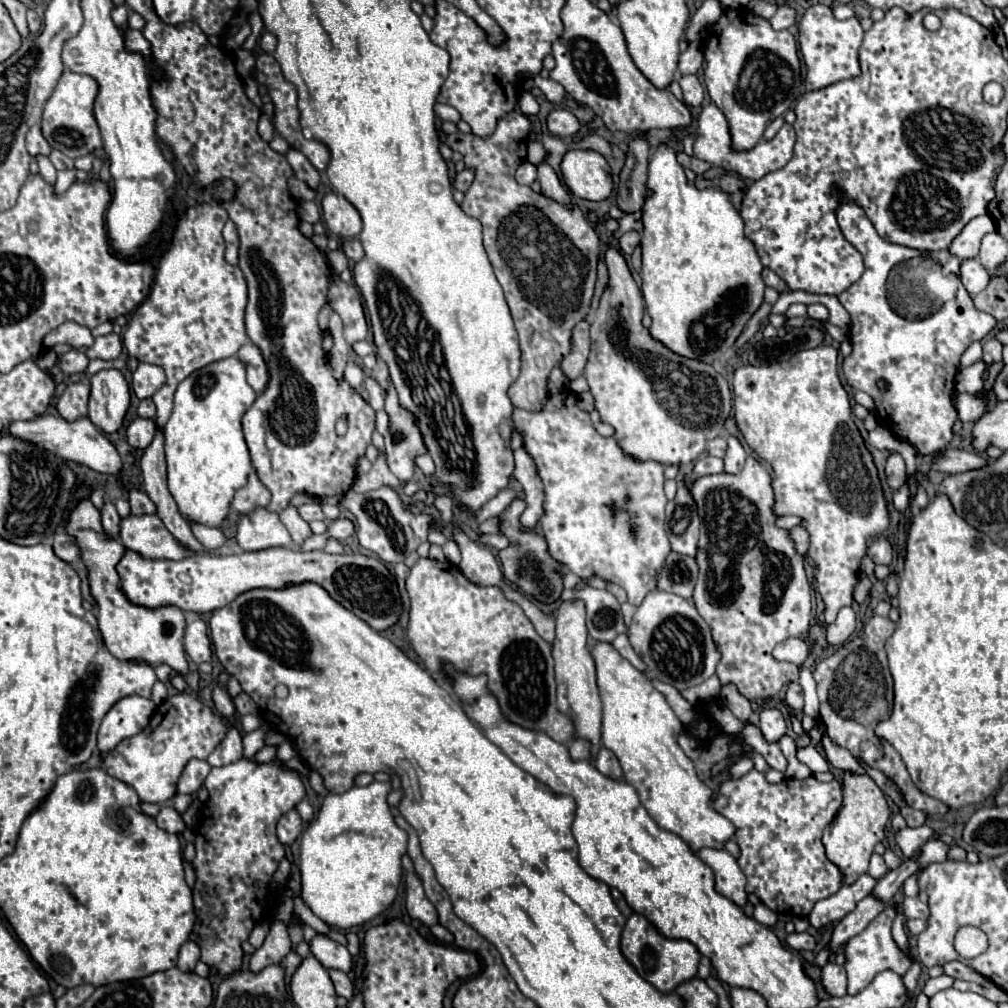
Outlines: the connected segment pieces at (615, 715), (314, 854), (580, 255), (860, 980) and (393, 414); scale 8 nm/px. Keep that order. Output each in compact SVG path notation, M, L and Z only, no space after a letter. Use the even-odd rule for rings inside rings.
M598 643L592 653L604 703L602 745L618 753L624 779L636 787L650 817L662 829L680 835L694 853L704 847L724 849L724 843L734 839L736 827L714 811L710 787L698 779L694 763L678 745L676 739L686 729L666 703L666 697L656 691L646 675L634 669L610 643ZM650 781L658 783L652 787Z
M372 781L366 787L352 787L346 793L326 795L318 817L300 836L301 896L304 903L330 927L346 931L378 917L396 897L402 881L402 855L406 853L408 833L402 831L390 813L386 795L392 791L390 783Z
M510 111L498 119L496 131L490 137L452 133L446 145L462 153L466 167L476 171L462 209L484 225L484 247L504 289L520 337L522 371L510 387L510 399L518 409L538 411L548 401L546 383L550 371L572 349L570 335L574 325L588 317L602 245L578 207L566 209L554 199L516 183L514 171L526 159L528 133L528 117L520 111Z
M886 905L884 911L874 919L870 921L870 925L858 933L856 937L852 937L846 945L846 973L848 973L848 995L858 995L862 989L866 989L866 985L870 985L870 981L874 979L876 973L884 971L884 969L894 969L898 975L904 975L908 969L910 969L910 959L904 951L900 951L900 947L894 943L892 939L892 933L890 933L890 927L892 927L892 921L896 917L896 911Z
M392 385L386 395L386 413L390 417L390 437L384 439L386 463L390 471L402 483L406 483L414 473L414 457L426 453L426 447L422 445L422 435L414 425L414 417L410 417L410 413L398 405L398 395L394 393Z

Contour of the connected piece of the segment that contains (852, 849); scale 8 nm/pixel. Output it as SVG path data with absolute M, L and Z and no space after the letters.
M850 771L844 775L842 783L844 803L832 823L824 829L822 843L826 849L826 857L840 869L844 883L852 885L862 873L868 871L870 857L874 853L874 845L884 839L884 829L890 817L888 803L880 787L868 775L852 775Z

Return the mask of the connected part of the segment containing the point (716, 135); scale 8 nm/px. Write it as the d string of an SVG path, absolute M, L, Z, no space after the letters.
M708 103L700 117L698 117L698 135L696 135L696 141L694 141L694 155L706 163L712 163L716 167L722 167L726 171L734 171L738 173L740 177L744 179L760 179L764 177L766 173L770 171L778 171L782 169L790 159L792 159L792 149L794 149L794 143L796 143L796 133L794 133L794 127L792 125L784 125L774 139L770 141L758 141L752 149L748 151L736 151L732 147L732 137L730 137L730 125L728 125L728 119L726 115L714 105L714 103Z

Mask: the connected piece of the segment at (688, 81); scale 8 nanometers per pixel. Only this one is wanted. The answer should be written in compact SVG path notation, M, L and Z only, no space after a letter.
M684 75L680 77L680 87L684 91L684 103L694 109L694 113L700 111L700 105L704 101L704 89L696 75Z

